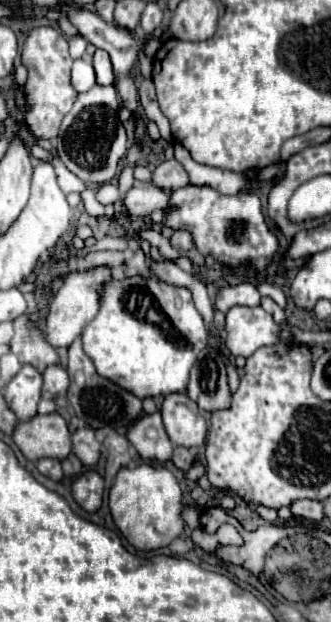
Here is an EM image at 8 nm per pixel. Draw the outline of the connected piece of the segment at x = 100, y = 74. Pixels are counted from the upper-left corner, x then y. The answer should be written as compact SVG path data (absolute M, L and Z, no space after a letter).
M97 50L97 52L95 52L93 66L95 66L95 74L97 74L97 84L101 84L101 86L111 86L111 84L115 84L113 66L111 66L109 54L107 54L105 50Z

